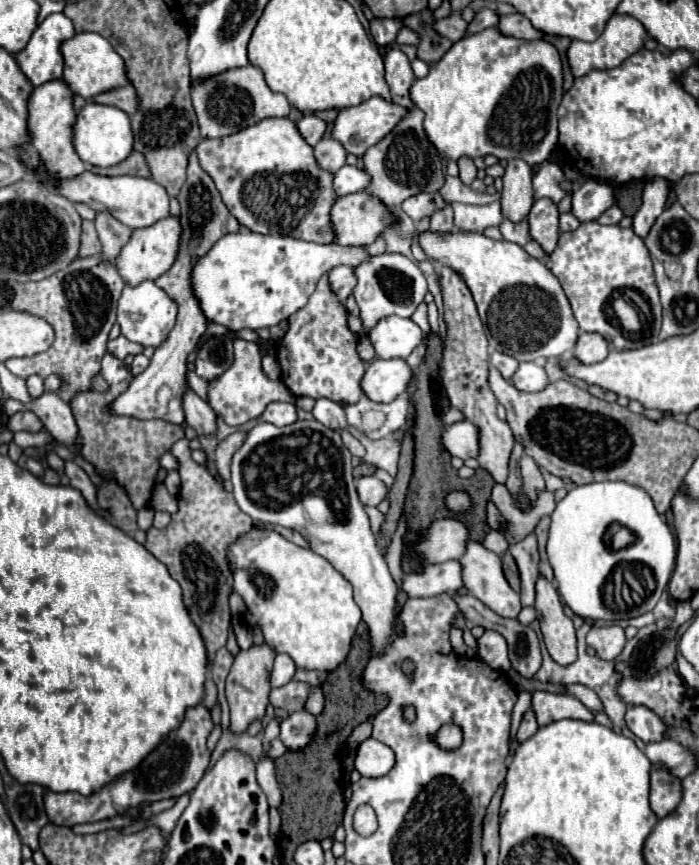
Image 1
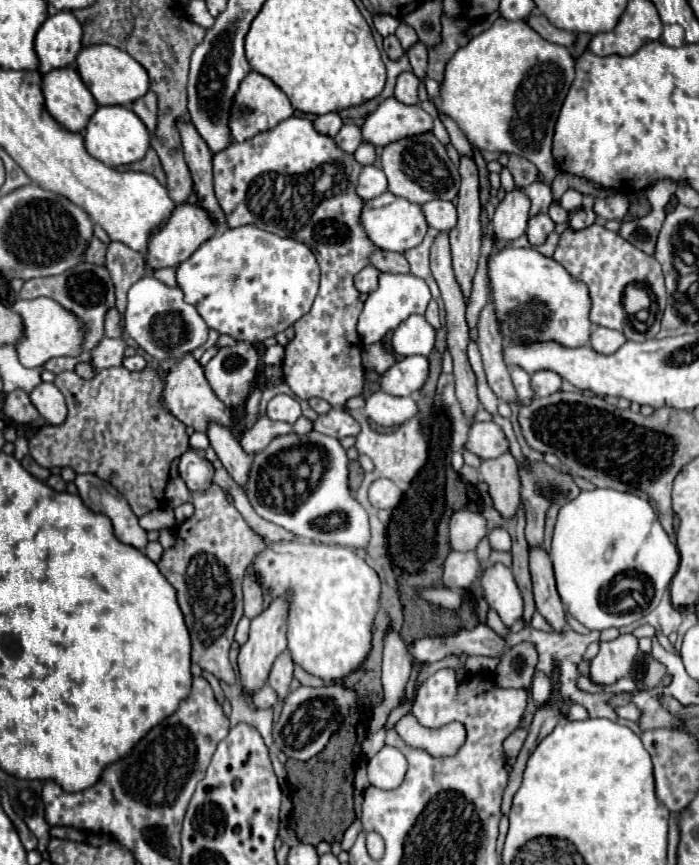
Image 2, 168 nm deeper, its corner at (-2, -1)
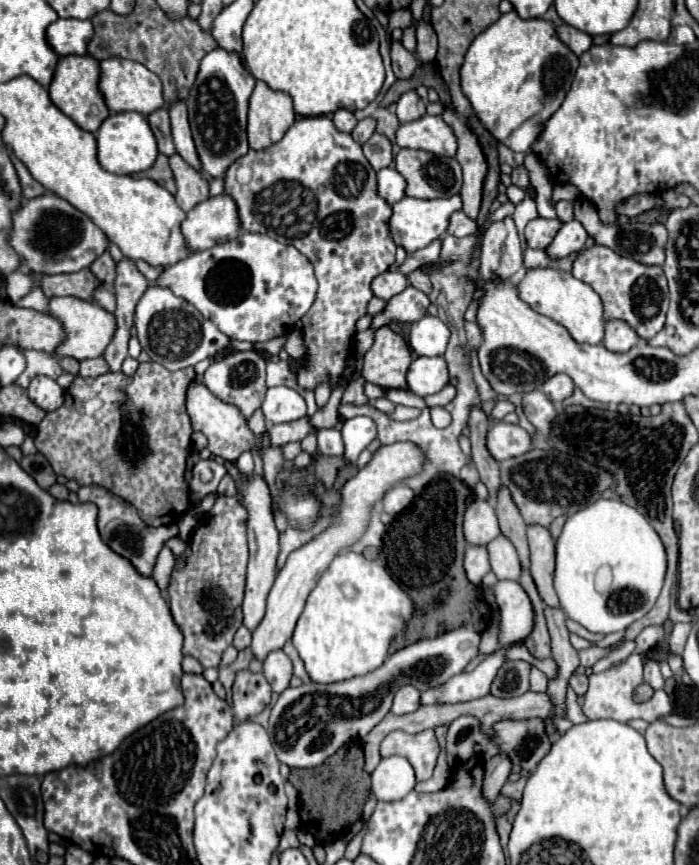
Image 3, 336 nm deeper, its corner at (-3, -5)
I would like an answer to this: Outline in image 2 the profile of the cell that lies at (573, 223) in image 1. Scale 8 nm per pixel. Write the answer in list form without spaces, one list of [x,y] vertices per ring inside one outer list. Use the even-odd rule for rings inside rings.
[[[553,201],[551,207],[549,207],[549,217],[555,221],[555,223],[567,223],[567,211],[559,205],[559,201]]]

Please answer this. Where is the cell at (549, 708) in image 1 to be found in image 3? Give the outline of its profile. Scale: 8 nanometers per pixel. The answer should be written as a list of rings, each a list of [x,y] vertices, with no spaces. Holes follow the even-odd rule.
[[[532,667],[532,673],[530,673],[530,689],[532,691],[546,691],[546,685],[548,685],[548,677],[538,671],[536,667]]]

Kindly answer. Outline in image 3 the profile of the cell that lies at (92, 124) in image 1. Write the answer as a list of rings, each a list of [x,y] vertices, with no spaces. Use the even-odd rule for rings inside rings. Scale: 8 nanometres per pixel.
[[[134,111],[112,113],[94,133],[94,137],[98,143],[98,163],[110,173],[116,173],[116,175],[140,173],[152,167],[152,163],[156,161],[156,155],[158,155],[156,139],[150,131],[146,117],[142,117],[140,113],[134,113]]]

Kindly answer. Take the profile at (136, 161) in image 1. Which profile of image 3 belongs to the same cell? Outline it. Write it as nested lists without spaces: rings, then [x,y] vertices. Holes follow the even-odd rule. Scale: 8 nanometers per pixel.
[[[158,155],[156,157],[156,163],[150,167],[150,169],[146,169],[146,171],[142,171],[140,173],[140,177],[148,177],[148,179],[154,179],[156,183],[160,183],[164,189],[168,189],[170,193],[176,193],[176,185],[174,185],[174,177],[172,177],[172,171],[170,171],[170,167],[168,167],[168,157],[166,155]]]

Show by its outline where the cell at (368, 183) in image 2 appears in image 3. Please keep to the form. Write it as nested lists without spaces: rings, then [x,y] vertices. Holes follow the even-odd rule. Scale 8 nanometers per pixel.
[[[386,167],[386,169],[380,169],[376,173],[376,183],[378,183],[378,195],[388,201],[390,205],[400,201],[404,197],[404,187],[406,187],[406,181],[402,179],[402,175],[394,169],[394,167]]]

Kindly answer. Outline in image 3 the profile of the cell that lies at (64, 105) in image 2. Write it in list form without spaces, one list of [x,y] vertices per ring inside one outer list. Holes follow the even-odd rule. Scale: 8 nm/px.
[[[68,55],[58,61],[58,67],[54,71],[54,79],[50,83],[50,99],[52,103],[68,115],[80,129],[96,133],[100,123],[110,115],[100,91],[98,91],[98,77],[100,77],[100,67],[98,61],[90,55]],[[94,97],[94,103],[92,103]]]

